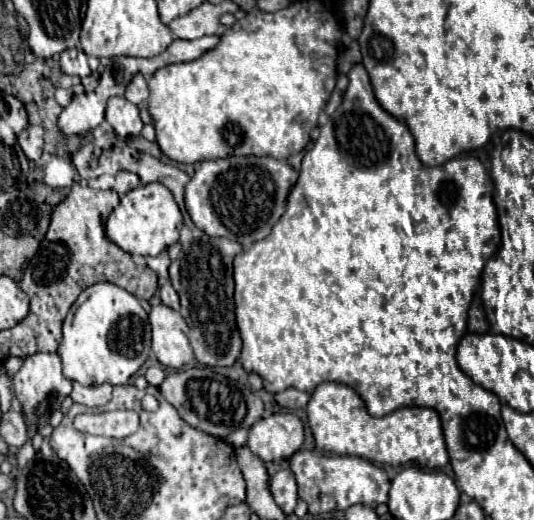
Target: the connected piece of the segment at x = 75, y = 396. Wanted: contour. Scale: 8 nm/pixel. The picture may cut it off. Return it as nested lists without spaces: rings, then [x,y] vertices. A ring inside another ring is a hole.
[[[73,383],[73,391],[71,391],[71,399],[75,403],[81,403],[81,405],[87,405],[91,409],[99,409],[99,407],[105,407],[111,399],[111,391],[113,387],[109,383],[101,383],[101,385],[81,385],[81,383]]]

